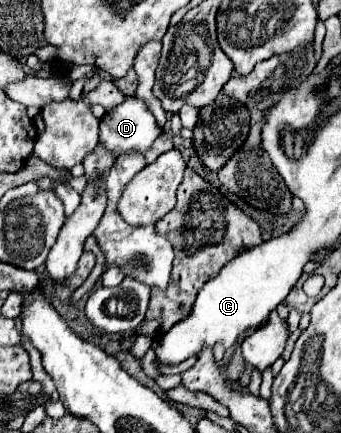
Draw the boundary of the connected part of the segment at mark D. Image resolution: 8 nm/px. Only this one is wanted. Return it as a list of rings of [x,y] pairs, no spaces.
[[[127,96],[123,100],[123,104],[111,108],[109,112],[103,114],[101,118],[101,130],[99,130],[99,144],[113,154],[113,158],[119,158],[127,152],[141,152],[145,154],[151,144],[155,142],[155,138],[159,138],[163,132],[163,128],[157,124],[155,116],[149,114],[147,104],[143,100],[139,100],[137,96]]]

